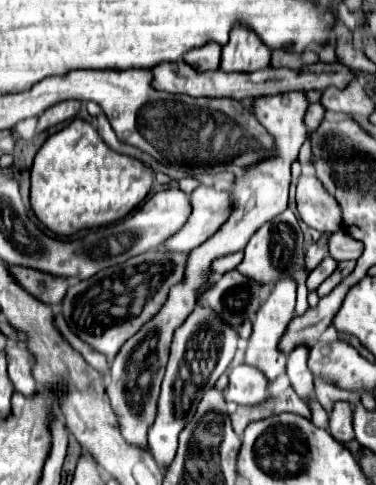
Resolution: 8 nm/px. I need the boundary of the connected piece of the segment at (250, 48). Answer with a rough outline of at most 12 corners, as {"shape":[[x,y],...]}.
{"shape":[[236,26],[222,48],[220,70],[256,72],[270,66],[270,50]]}

